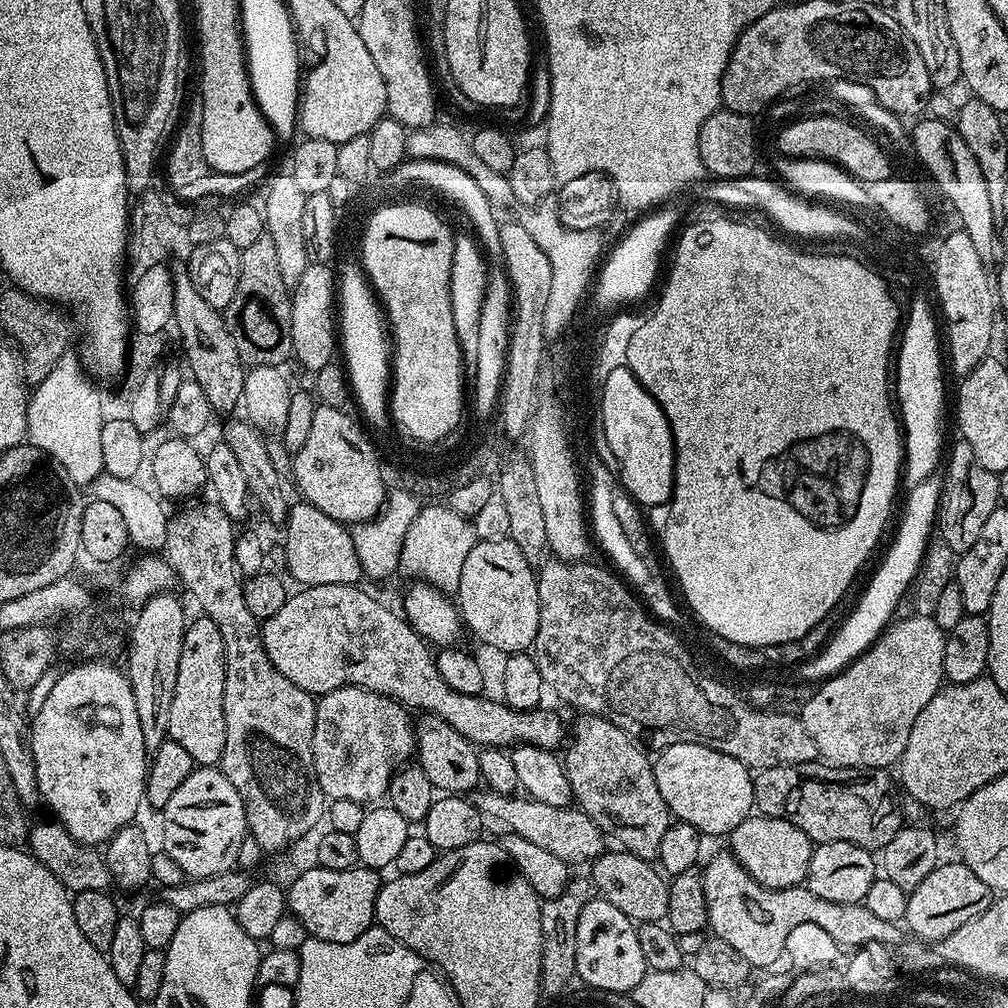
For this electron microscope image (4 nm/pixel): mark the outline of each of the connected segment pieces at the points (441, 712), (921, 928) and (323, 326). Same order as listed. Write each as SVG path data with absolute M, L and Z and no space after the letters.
M343 584L301 587L296 590L300 592L293 591L282 610L278 610L278 614L274 614L262 624L260 637L266 650L266 658L274 662L274 670L290 678L294 686L306 690L313 698L322 697L327 692L345 686L365 688L389 696L391 700L399 700L409 710L421 708L421 713L442 718L442 722L454 726L458 734L462 734L471 744L477 746L508 750L517 744L529 744L556 750L565 743L566 724L564 728L563 722L554 713L547 712L547 707L514 710L499 699L487 700L487 695L484 694L471 696L458 694L458 690L450 690L446 682L442 682L442 674L438 674L436 657L429 641L417 634L399 611L391 612L382 601L375 600L370 593L363 592L362 589L363 587L354 584Z
M941 862L937 864L922 882L912 892L908 893L908 909L904 915L904 920L908 928L913 932L913 937L924 942L939 942L946 938L962 922L970 922L970 918L981 916L994 902L994 893L991 888L974 874L963 862L947 864Z
M309 262L302 278L298 278L298 286L291 289L292 298L292 356L304 368L309 368L309 373L314 374L322 370L322 366L333 363L334 354L338 352L338 324L334 319L334 297L338 292L338 280L333 269L324 262Z

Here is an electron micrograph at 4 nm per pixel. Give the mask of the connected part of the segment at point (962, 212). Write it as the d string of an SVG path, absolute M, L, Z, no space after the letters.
M924 118L920 125L911 129L914 156L924 163L924 168L930 179L937 183L946 194L947 203L956 211L960 219L959 231L969 236L972 245L982 258L982 262L989 266L995 265L998 260L996 248L996 228L998 222L994 218L994 206L990 206L990 190L986 178L982 178L982 166L978 166L978 158L970 154L970 146L962 142L951 123L935 118Z

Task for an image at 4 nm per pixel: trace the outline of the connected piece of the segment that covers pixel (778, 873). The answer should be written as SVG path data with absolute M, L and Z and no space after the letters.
M750 815L730 833L726 843L750 878L757 880L763 888L795 888L807 881L814 845L798 826L782 818Z

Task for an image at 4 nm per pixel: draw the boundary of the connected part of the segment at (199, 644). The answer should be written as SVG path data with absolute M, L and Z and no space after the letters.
M206 615L187 625L182 638L182 658L178 658L178 682L174 682L174 698L170 705L168 739L178 742L190 754L193 765L216 766L226 750L226 662L222 646L222 630Z

